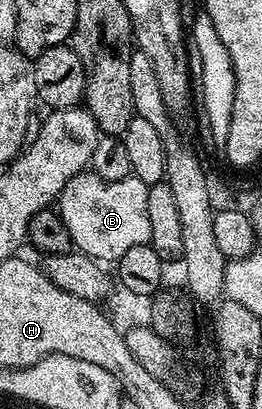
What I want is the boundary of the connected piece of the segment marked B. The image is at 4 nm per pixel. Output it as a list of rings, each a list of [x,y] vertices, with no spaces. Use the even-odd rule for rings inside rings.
[[[91,172],[75,174],[60,189],[58,199],[58,213],[70,232],[73,247],[101,264],[116,264],[126,252],[130,252],[130,248],[149,245],[148,187],[142,180],[131,176],[107,182]]]

